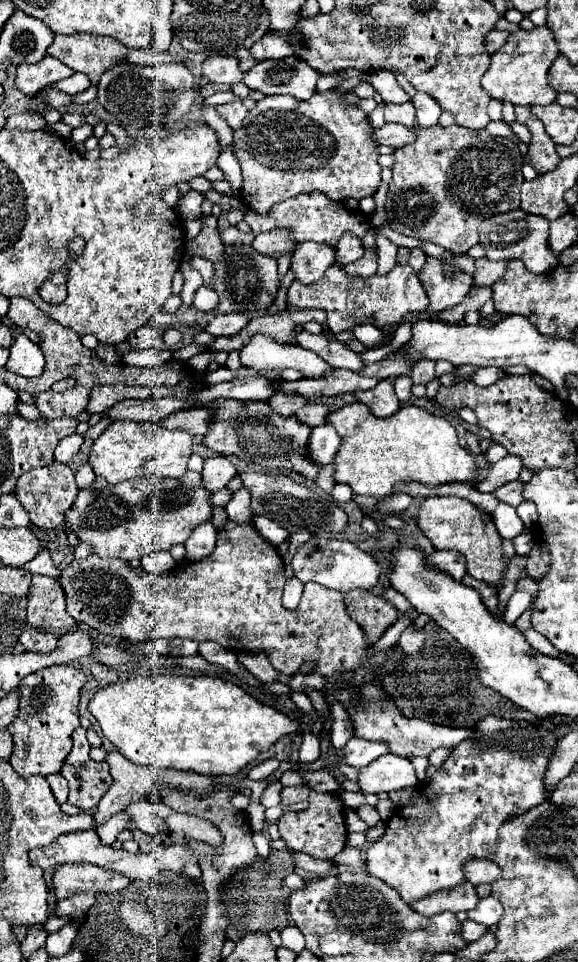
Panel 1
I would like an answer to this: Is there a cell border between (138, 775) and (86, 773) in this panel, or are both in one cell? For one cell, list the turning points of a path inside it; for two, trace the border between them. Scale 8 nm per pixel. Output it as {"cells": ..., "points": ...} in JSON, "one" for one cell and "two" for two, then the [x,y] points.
{"cells":"two","points":[[94,811],[99,805],[103,794],[106,794],[113,785],[110,766],[104,761]]}

